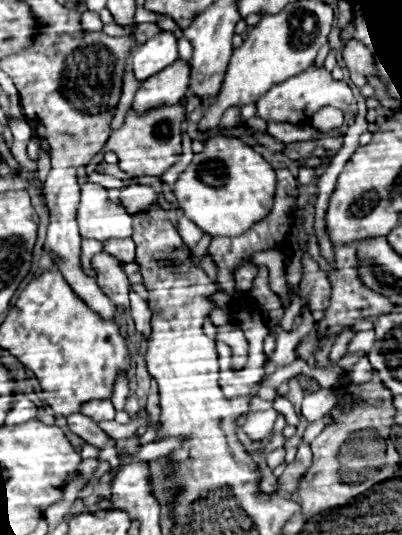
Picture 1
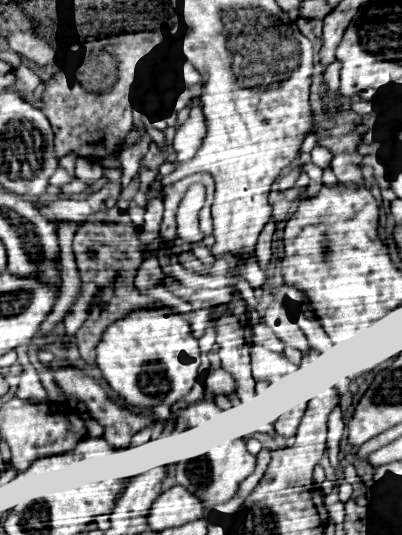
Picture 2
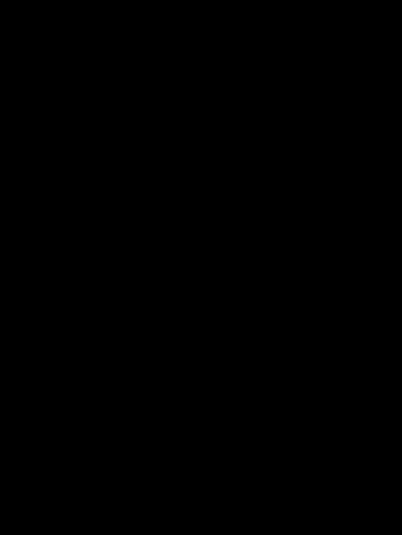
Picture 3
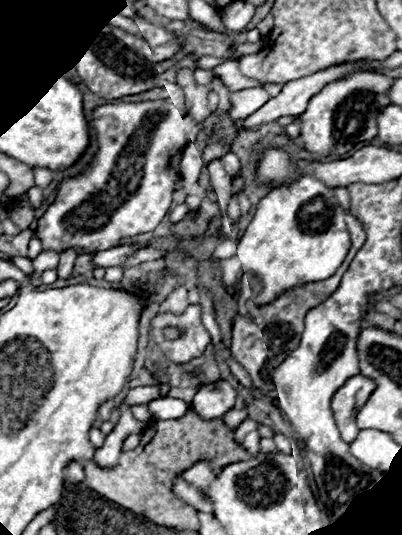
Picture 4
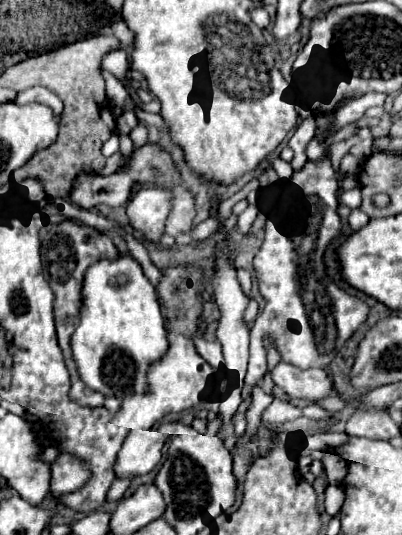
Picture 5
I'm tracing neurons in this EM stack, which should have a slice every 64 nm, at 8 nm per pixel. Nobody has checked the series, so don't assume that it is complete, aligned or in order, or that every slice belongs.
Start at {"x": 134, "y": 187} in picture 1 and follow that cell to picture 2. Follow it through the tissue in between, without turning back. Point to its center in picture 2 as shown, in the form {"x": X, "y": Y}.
{"x": 220, "y": 382}

